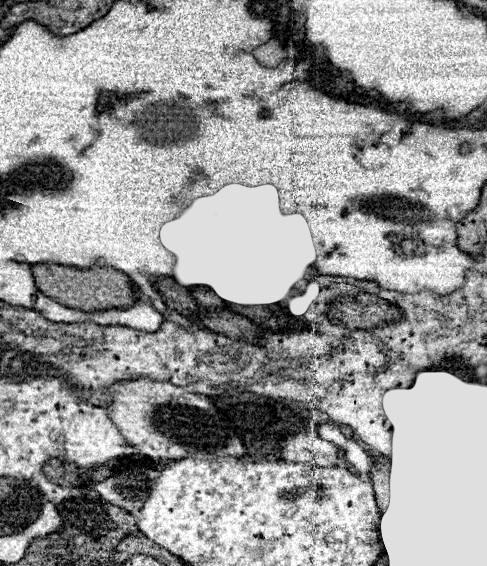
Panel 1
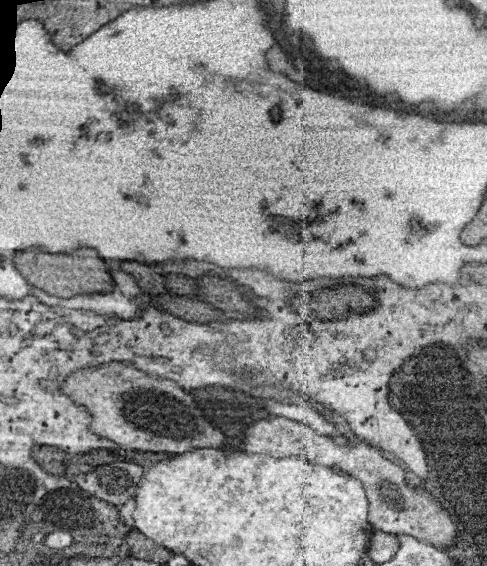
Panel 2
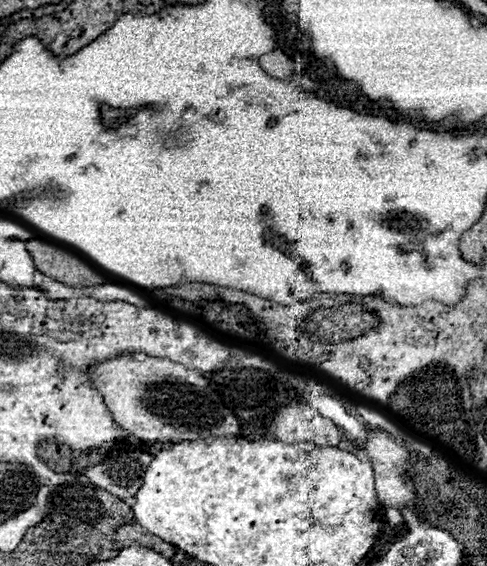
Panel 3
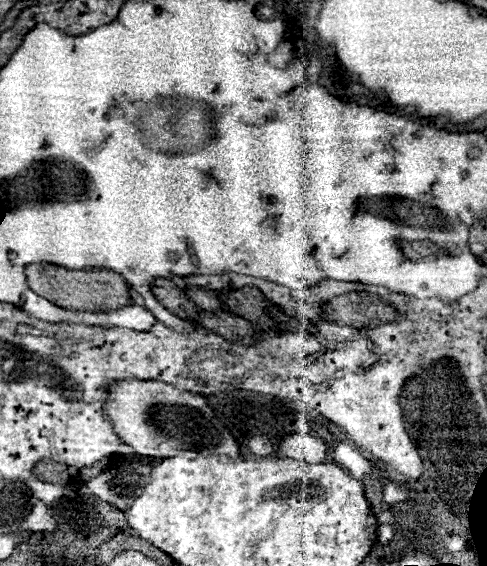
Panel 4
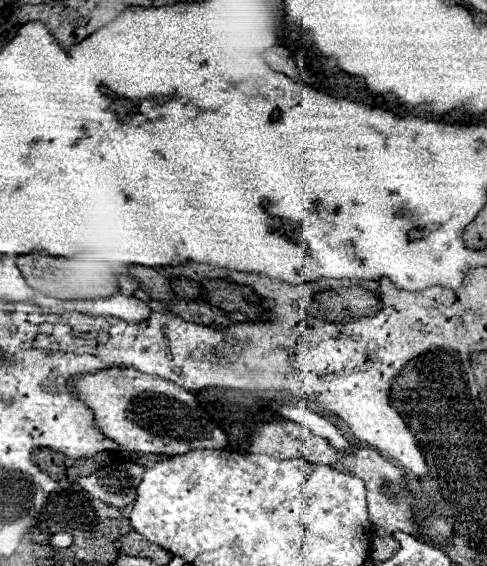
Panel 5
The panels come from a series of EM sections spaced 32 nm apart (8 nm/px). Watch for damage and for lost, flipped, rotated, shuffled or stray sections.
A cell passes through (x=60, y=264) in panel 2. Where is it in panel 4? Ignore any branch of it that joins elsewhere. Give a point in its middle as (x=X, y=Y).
(x=95, y=290)

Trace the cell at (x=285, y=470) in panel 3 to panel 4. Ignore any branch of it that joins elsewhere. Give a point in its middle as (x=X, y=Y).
(x=281, y=530)

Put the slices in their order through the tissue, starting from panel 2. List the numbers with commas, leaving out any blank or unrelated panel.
2, 5, 3, 1, 4

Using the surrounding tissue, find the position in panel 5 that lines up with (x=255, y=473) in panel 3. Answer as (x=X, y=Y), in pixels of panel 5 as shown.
(x=249, y=486)

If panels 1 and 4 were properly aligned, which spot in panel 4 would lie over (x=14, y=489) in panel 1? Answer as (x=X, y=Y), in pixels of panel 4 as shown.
(x=4, y=486)

